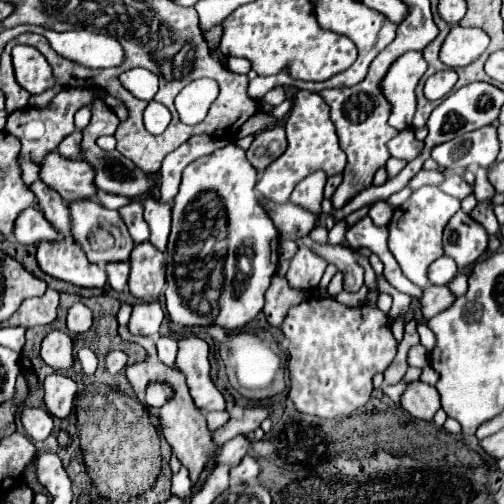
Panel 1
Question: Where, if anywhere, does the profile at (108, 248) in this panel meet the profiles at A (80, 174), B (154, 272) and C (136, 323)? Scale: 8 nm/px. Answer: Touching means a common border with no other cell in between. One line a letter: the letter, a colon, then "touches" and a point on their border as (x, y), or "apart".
A: touches (79, 198)
B: touches (130, 252)
C: apart

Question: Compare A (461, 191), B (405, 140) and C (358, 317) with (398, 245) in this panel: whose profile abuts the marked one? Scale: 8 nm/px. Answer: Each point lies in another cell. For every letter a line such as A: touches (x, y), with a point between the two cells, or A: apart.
A: touches (449, 195)
B: apart
C: apart

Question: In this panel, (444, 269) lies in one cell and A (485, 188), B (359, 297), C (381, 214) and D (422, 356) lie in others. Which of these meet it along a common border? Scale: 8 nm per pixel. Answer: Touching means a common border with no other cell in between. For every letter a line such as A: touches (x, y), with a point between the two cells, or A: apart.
A: apart
B: apart
C: apart
D: apart

